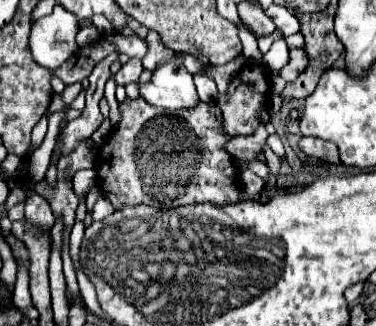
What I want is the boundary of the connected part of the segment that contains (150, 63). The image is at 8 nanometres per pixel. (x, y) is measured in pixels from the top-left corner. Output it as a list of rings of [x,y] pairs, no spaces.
[[[149,31],[147,43],[149,43],[149,55],[147,55],[147,59],[143,59],[145,69],[157,69],[159,63],[165,63],[165,61],[171,61],[177,57],[175,53],[169,51],[169,47],[163,45],[163,41],[159,39],[159,35],[155,31]]]

